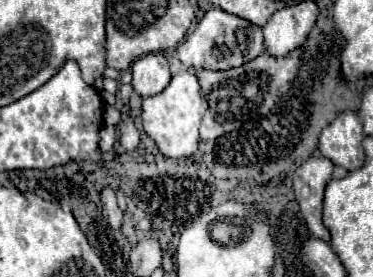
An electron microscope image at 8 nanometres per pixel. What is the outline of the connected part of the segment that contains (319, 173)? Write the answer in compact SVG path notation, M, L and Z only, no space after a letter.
M311 156L307 158L293 174L293 192L301 208L301 216L305 218L305 224L309 232L329 242L329 230L323 226L321 220L321 202L327 182L333 178L333 164L329 158L323 156Z

